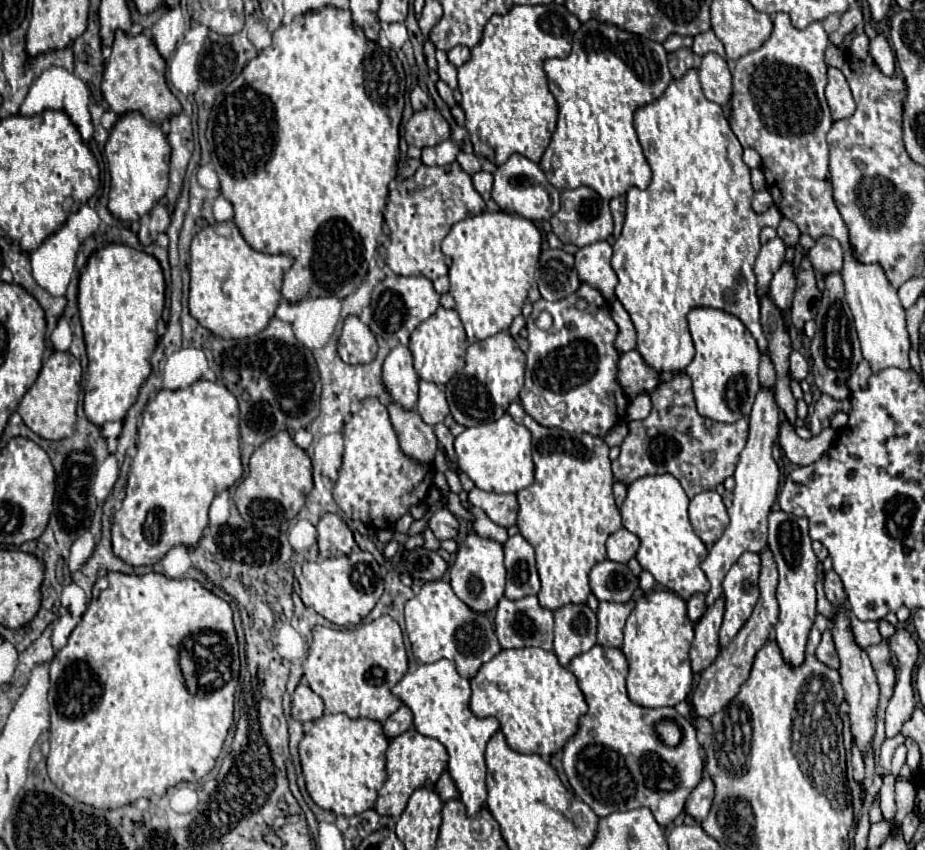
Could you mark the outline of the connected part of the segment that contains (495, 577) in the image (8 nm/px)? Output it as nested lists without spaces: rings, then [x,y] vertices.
[[[471,531],[457,549],[455,563],[449,569],[449,579],[451,579],[451,587],[453,587],[455,595],[465,605],[469,605],[477,613],[487,613],[489,609],[493,609],[499,603],[499,599],[503,597],[503,589],[505,589],[503,545]]]

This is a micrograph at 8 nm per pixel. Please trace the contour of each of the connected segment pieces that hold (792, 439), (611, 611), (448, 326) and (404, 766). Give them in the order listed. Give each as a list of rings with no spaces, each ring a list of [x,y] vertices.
[[[787,419],[781,421],[779,445],[781,445],[781,449],[785,451],[785,455],[787,455],[787,459],[791,463],[809,465],[809,463],[817,461],[831,447],[831,441],[833,439],[835,439],[835,429],[827,427],[817,437],[811,437],[809,441],[805,441],[805,439],[797,437],[793,425]]]
[[[635,589],[635,597],[627,601],[627,605],[611,603],[611,601],[601,601],[597,607],[597,643],[603,647],[621,647],[623,645],[623,627],[625,621],[635,607],[637,599],[641,599],[645,593],[643,589]]]
[[[439,307],[427,321],[419,323],[409,339],[409,349],[413,353],[419,377],[423,381],[431,381],[437,385],[445,385],[465,365],[467,345],[469,343],[459,313],[455,309],[445,309],[445,307]]]
[[[409,729],[407,733],[391,739],[389,749],[387,749],[387,781],[379,789],[379,797],[375,803],[375,811],[379,815],[389,815],[389,817],[399,817],[411,797],[411,793],[419,787],[435,787],[437,779],[447,767],[447,749],[431,737],[419,735],[415,729]]]

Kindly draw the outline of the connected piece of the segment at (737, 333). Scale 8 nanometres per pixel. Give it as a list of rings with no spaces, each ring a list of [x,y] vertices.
[[[695,307],[687,315],[695,345],[693,361],[683,369],[691,377],[697,409],[703,417],[733,423],[751,413],[755,393],[759,391],[759,349],[749,329],[731,313],[713,307]]]

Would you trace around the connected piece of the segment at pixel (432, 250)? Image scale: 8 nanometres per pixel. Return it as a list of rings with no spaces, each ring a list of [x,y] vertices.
[[[421,163],[415,175],[399,185],[399,197],[397,203],[387,205],[395,215],[387,265],[397,275],[423,275],[431,281],[447,275],[445,255],[441,253],[443,237],[449,233],[451,225],[465,217],[479,215],[485,209],[485,201],[475,191],[471,177],[459,167],[459,163],[441,167],[427,167]]]

